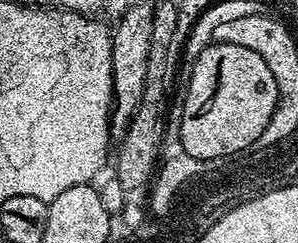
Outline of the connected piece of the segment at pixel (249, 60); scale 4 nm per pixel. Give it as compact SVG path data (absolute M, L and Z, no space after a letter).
M210 43L206 50L190 65L191 77L187 80L187 97L181 100L183 113L181 120L185 123L185 143L187 150L196 158L205 158L216 162L222 156L238 157L257 138L263 137L265 126L269 126L269 118L273 114L275 104L279 100L277 82L273 82L273 74L261 54L253 54L245 46Z

